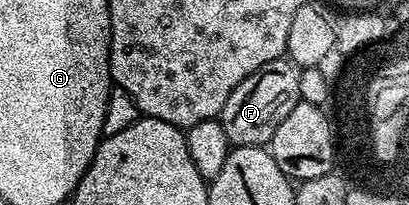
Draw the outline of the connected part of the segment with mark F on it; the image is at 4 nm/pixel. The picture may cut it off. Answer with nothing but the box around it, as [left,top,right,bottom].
[219,58,301,148]

